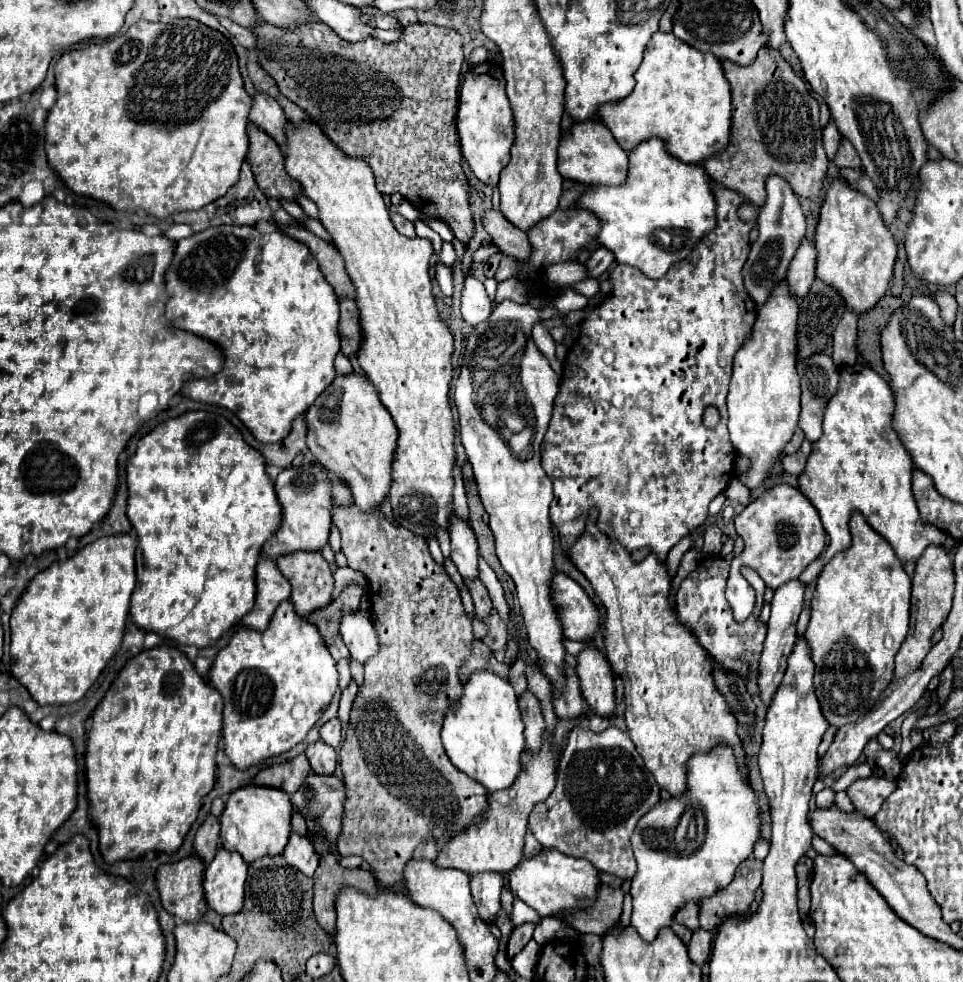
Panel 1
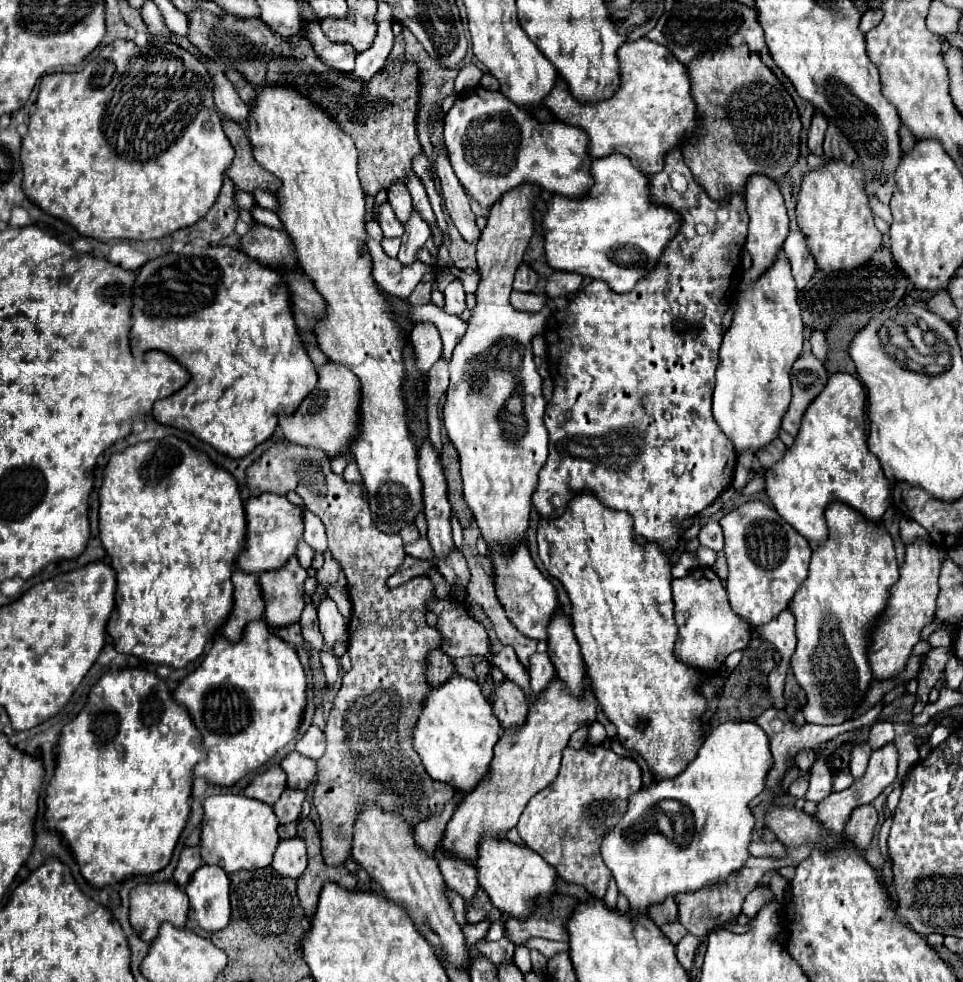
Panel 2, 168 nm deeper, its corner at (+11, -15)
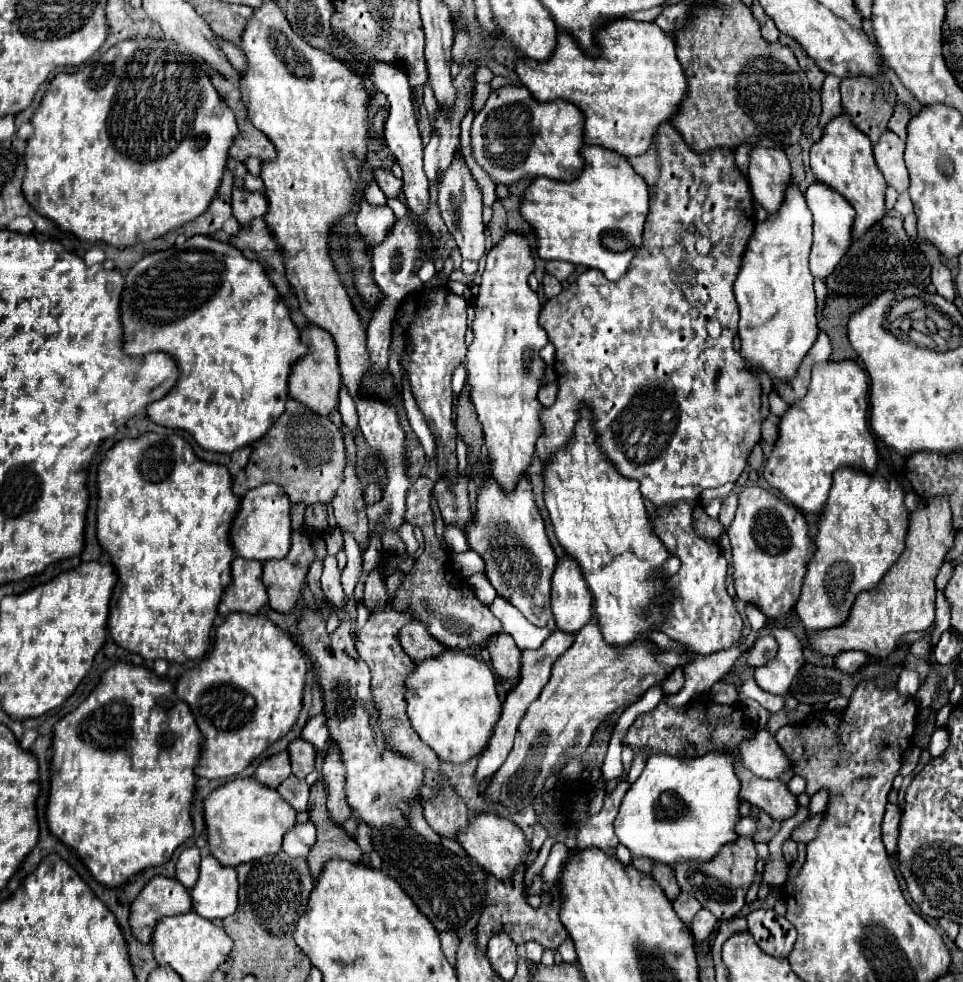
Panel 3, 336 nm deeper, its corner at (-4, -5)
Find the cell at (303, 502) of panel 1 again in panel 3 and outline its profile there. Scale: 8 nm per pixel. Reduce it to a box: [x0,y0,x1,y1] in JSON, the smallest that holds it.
[230,483,290,561]

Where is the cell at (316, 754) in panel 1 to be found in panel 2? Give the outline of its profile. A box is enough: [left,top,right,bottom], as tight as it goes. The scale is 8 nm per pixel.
[281,751,317,789]

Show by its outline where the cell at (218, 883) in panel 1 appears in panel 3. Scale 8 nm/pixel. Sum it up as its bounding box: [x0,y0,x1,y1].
[190,855,238,919]

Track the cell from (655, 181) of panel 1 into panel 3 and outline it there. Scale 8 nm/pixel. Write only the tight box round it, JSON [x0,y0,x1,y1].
[520,145,648,279]

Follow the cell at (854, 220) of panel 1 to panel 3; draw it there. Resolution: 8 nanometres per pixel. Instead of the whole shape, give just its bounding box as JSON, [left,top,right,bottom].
[810,113,884,237]

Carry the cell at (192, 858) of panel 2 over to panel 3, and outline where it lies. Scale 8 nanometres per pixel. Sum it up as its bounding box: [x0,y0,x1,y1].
[176,847,200,891]

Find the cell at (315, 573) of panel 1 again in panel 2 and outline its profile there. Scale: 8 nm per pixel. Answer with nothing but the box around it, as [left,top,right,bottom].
[259,557,307,627]

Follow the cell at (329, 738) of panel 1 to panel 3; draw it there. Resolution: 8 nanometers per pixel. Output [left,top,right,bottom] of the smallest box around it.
[302,715,328,751]

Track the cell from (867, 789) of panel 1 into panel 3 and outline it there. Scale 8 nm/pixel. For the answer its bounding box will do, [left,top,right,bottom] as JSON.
[882,803,900,855]

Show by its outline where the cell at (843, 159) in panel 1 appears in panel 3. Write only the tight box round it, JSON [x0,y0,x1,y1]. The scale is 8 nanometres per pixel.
[840,77,896,143]

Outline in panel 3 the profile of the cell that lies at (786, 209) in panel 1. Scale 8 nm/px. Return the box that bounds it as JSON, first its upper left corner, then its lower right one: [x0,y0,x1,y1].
[748,145,792,213]

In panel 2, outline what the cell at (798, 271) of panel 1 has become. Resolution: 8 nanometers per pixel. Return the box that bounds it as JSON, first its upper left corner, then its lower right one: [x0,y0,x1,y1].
[783,231,815,289]

